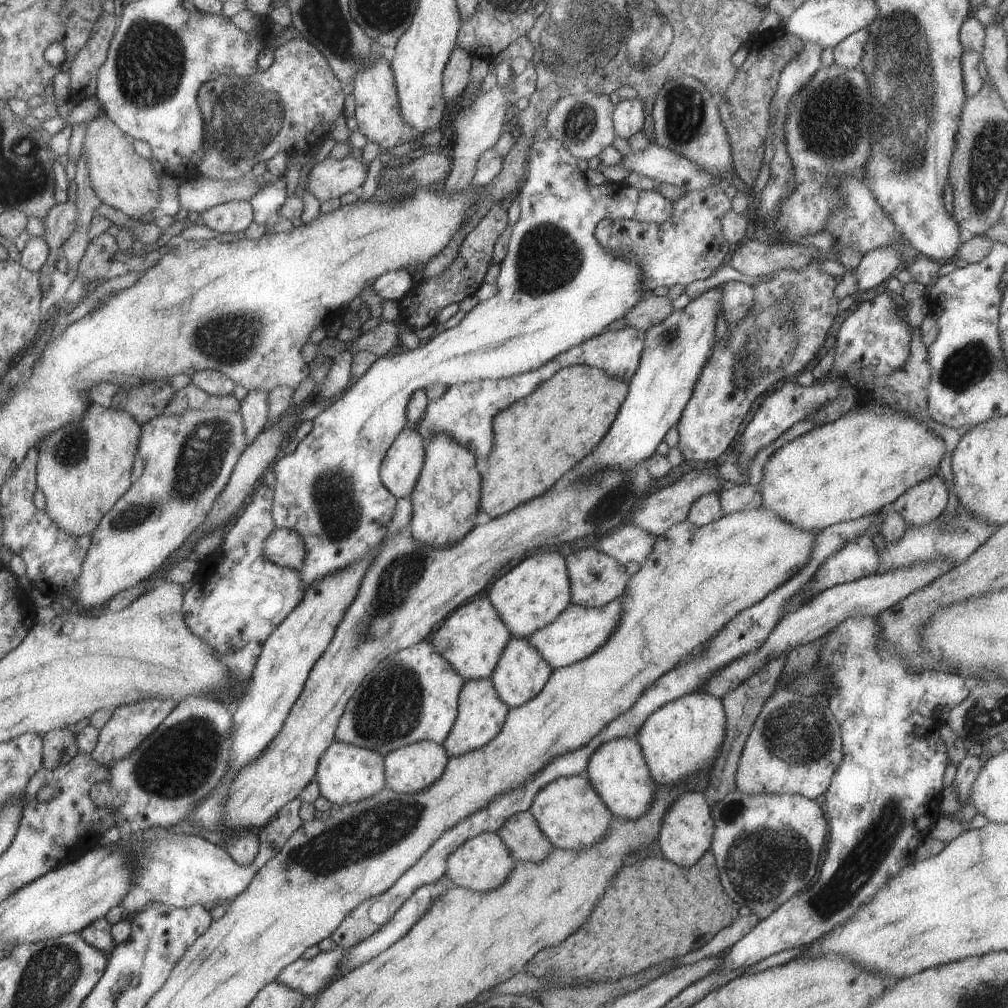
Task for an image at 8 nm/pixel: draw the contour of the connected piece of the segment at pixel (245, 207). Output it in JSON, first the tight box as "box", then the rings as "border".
{"box":[195,201,254,234],"border":[[[227,201],[195,215],[195,220],[219,233],[236,234],[254,220],[252,212],[249,201]]]}

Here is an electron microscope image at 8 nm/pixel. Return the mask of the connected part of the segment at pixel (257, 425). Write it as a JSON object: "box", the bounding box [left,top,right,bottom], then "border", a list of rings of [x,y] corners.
{"box":[238,389,268,444],"border":[[[263,389],[247,391],[246,396],[240,400],[238,411],[242,416],[244,433],[249,444],[268,422],[268,392]]]}

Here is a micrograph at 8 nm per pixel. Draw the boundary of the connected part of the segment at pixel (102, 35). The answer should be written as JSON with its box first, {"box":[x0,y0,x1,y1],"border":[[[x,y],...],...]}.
{"box":[68,14,116,100],"border":[[[101,14],[99,21],[99,30],[91,36],[85,46],[81,47],[68,70],[70,75],[68,92],[71,98],[77,100],[81,100],[83,96],[96,94],[98,70],[105,62],[108,44],[116,29],[116,22],[111,14]]]}

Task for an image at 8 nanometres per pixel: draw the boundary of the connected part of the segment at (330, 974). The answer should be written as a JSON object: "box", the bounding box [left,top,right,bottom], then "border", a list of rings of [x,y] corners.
{"box":[275,946,345,997],"border":[[[336,946],[330,951],[319,951],[308,960],[299,957],[290,962],[275,981],[311,997],[333,982],[345,955],[344,949]]]}

